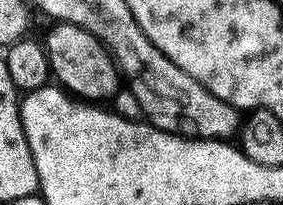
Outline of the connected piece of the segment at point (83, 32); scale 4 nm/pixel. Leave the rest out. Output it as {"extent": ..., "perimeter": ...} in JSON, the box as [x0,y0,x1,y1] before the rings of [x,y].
{"extent":[44,22,120,101],"perimeter":[[[55,22],[51,27],[54,28],[44,38],[44,46],[53,78],[79,100],[102,101],[98,99],[112,98],[118,91],[118,83],[120,87],[120,72],[104,44],[92,37],[88,29],[80,29],[80,25]]]}

